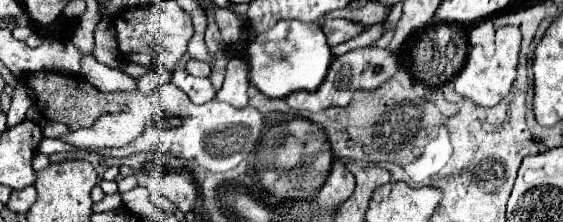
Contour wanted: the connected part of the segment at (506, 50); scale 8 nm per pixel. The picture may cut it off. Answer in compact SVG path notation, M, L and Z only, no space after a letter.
M499 27L495 33L495 45L493 49L485 49L481 45L475 45L469 49L463 69L455 75L455 91L463 97L471 97L481 107L493 107L497 105L505 95L509 95L513 81L517 77L517 65L519 65L519 49L521 49L521 29L519 27Z

